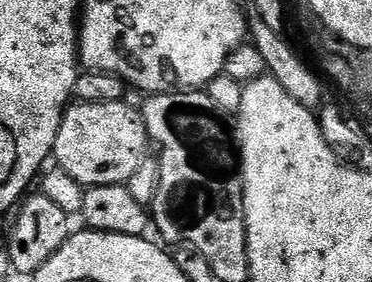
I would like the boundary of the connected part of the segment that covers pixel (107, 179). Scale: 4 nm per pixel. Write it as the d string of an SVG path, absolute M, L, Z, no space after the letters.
M75 102L67 106L52 155L57 166L72 173L83 188L129 184L140 161L147 158L146 123L142 120L141 110L137 106L129 107L128 103Z

